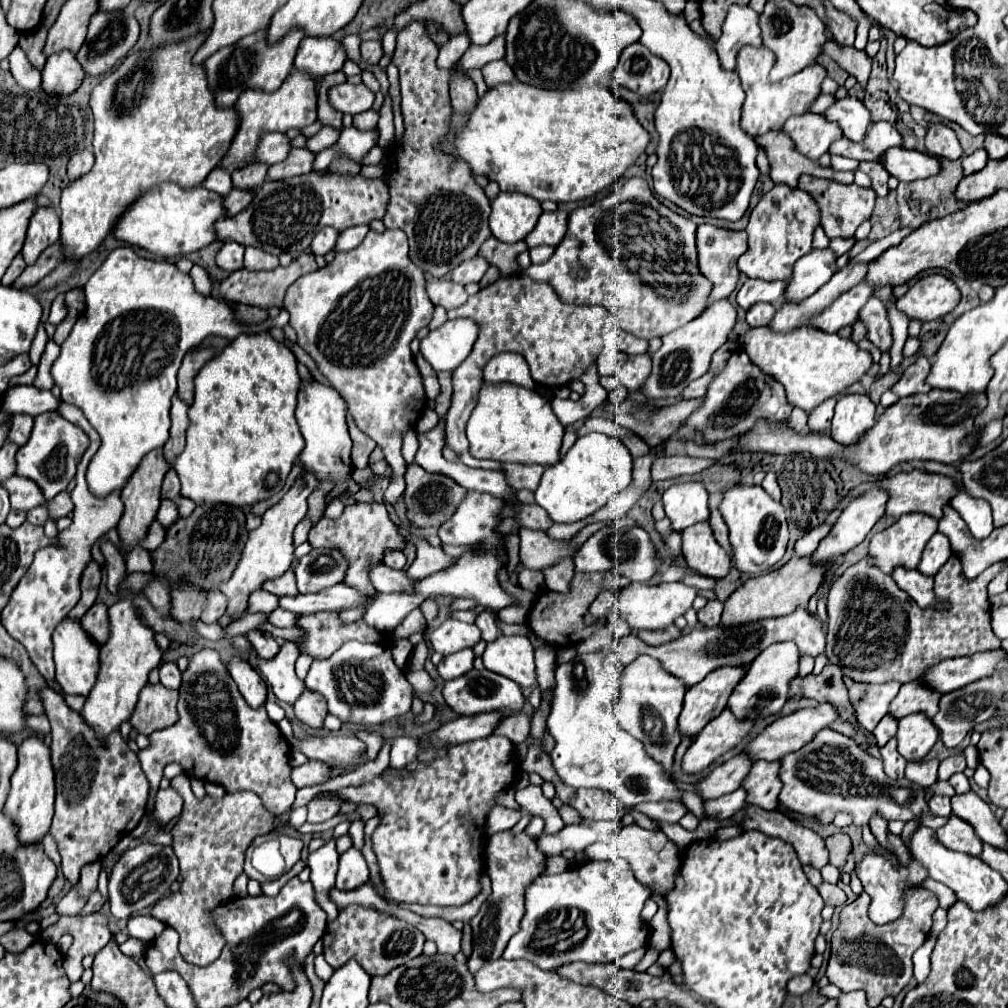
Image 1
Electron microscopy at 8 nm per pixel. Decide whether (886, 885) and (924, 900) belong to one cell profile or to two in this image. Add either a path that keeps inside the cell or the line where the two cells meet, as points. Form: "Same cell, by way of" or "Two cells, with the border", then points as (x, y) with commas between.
Two cells, with the border (863, 892), (869, 896), (868, 917), (878, 925), (885, 925), (886, 923), (900, 920), (903, 917), (905, 892), (923, 888)

